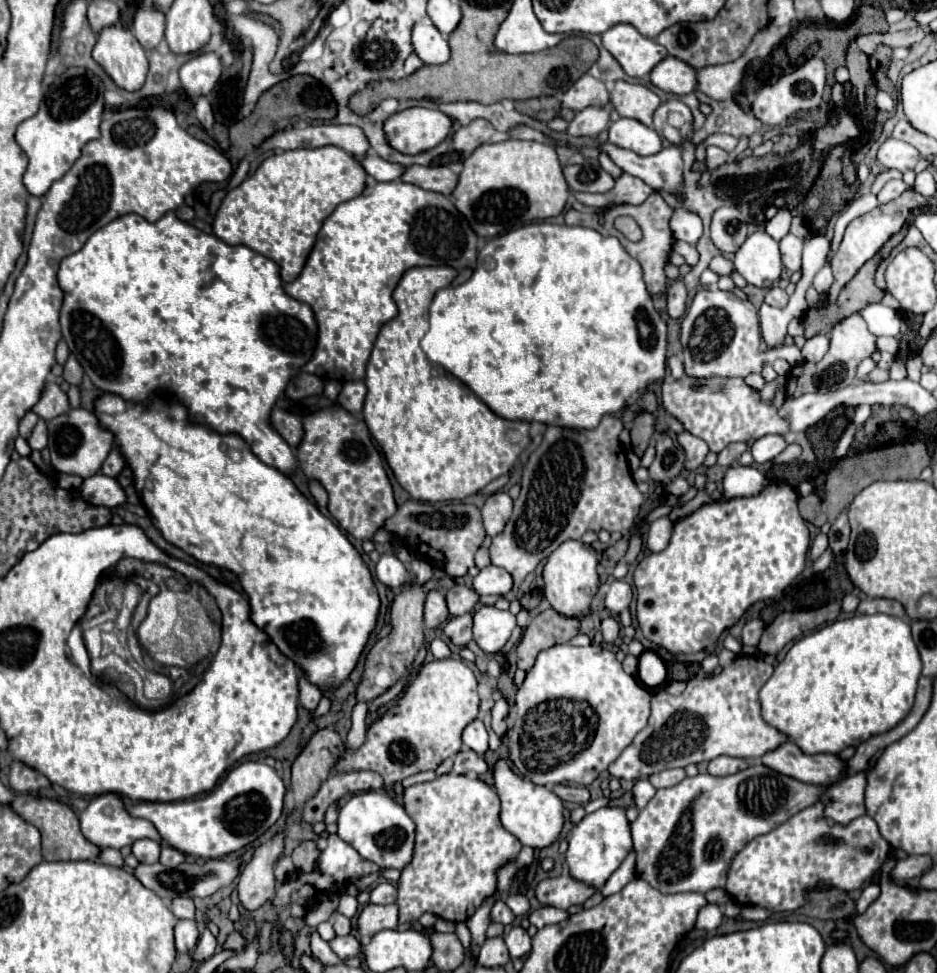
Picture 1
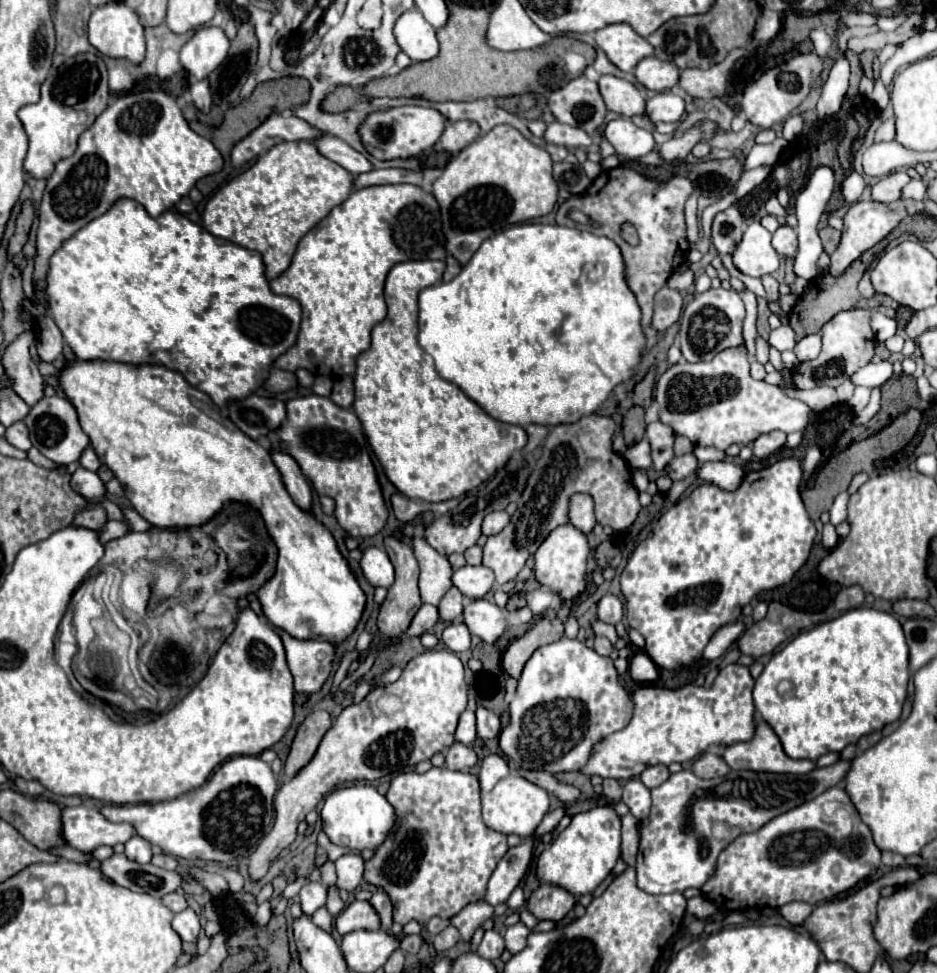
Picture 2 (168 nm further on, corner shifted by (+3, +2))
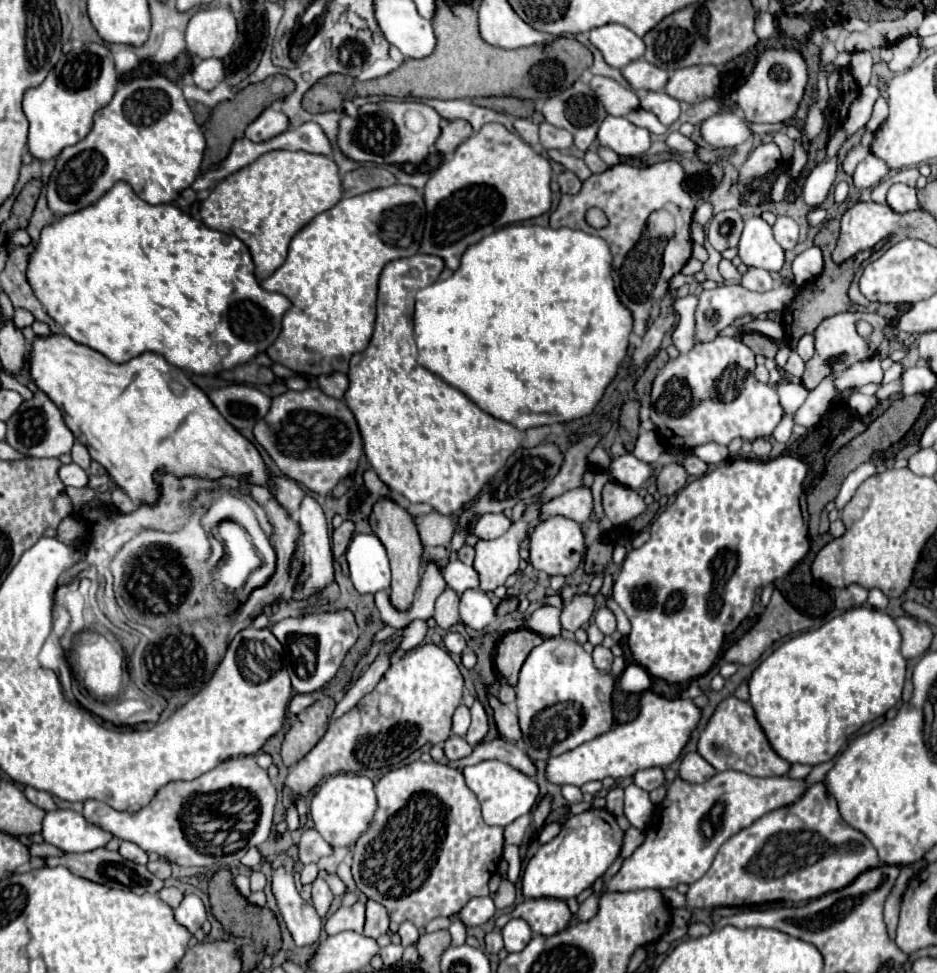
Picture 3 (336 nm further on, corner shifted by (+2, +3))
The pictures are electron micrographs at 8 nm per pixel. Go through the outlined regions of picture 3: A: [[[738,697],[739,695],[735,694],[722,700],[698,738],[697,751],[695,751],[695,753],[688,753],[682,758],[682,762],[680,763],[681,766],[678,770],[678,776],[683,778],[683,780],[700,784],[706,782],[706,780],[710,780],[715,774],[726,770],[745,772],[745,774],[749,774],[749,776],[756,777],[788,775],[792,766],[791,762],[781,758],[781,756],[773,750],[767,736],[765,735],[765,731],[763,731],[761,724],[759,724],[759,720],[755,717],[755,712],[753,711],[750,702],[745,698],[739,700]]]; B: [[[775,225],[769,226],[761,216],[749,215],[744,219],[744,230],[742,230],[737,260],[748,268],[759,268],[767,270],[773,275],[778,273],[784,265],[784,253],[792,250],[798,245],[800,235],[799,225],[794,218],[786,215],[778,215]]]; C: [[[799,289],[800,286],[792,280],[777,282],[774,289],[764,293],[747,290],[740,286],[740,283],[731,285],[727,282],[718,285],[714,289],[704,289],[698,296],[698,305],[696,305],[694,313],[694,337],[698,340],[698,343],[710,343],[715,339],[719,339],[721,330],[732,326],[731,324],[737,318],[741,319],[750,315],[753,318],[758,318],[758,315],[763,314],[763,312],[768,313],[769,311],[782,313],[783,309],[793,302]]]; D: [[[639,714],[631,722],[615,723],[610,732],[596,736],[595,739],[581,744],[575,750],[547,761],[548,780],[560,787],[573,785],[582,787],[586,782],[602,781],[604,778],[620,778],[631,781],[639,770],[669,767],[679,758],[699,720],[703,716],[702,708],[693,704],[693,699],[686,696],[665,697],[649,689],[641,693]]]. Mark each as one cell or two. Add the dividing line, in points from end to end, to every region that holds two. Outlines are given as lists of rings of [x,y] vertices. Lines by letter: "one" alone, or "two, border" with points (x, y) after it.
A: two, border (697, 751), (707, 761), (718, 772)
B: two, border (772, 226), (774, 239), (784, 252)
C: one
D: one

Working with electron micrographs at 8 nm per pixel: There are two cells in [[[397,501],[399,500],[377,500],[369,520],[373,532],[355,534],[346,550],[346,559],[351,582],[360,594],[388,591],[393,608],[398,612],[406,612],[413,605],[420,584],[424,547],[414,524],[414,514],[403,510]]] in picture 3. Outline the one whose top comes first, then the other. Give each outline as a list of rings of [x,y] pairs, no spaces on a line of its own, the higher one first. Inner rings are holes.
[[[378,499],[373,506],[370,516],[372,534],[375,534],[381,540],[387,557],[390,562],[390,570],[392,573],[392,582],[388,588],[388,595],[391,605],[398,612],[406,612],[413,605],[415,593],[420,584],[420,573],[422,573],[422,553],[424,547],[420,542],[420,537],[416,525],[414,524],[414,514],[409,514],[407,510],[403,510],[397,499]]]
[[[355,534],[346,550],[349,575],[360,594],[388,591],[392,582],[385,546],[375,534]]]

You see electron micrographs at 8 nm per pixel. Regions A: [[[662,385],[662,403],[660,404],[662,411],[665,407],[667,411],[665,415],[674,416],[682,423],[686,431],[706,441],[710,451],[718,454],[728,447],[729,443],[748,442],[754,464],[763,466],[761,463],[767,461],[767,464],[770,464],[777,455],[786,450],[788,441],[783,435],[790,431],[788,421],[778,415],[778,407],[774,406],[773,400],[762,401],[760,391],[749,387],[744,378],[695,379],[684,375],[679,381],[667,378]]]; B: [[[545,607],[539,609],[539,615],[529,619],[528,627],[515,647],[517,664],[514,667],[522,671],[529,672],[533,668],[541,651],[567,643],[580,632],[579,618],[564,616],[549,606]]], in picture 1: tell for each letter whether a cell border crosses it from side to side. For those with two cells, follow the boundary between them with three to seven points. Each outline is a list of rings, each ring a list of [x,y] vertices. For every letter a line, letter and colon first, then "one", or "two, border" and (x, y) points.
A: two, border (782, 436), (778, 433), (764, 434), (750, 443)
B: one

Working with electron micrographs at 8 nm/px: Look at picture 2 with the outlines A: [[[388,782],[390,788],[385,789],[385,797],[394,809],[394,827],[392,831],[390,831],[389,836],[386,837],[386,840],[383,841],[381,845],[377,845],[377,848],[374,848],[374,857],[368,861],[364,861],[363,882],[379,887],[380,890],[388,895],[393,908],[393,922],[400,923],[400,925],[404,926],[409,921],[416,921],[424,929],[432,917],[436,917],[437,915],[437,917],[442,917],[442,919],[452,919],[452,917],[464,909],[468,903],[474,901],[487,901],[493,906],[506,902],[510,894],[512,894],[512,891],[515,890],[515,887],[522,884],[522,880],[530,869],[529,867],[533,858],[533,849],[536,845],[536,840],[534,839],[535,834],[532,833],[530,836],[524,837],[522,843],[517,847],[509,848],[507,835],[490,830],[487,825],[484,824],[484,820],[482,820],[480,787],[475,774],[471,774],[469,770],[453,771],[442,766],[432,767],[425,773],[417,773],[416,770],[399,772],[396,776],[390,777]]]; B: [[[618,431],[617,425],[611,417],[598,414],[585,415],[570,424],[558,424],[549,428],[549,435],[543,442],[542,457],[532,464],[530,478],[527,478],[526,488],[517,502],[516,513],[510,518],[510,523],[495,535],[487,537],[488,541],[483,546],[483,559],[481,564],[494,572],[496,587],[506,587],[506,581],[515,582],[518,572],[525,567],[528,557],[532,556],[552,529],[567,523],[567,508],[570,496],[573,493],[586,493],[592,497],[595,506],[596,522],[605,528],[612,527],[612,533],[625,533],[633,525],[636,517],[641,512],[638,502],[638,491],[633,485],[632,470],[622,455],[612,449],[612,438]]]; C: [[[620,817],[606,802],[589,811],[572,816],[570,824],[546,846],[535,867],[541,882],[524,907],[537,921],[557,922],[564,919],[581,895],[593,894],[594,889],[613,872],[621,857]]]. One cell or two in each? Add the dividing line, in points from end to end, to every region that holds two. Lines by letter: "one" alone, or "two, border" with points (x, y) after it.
A: two, border (508, 847), (490, 874), (485, 894), (482, 897), (483, 899)
B: one
C: two, border (541, 883), (547, 882), (561, 886), (577, 897)

